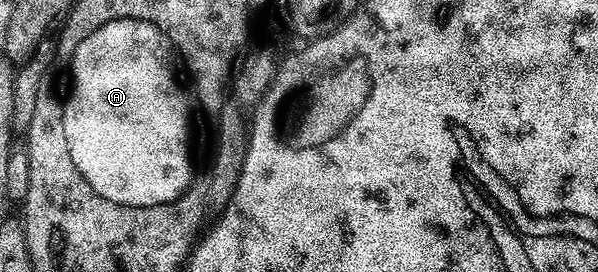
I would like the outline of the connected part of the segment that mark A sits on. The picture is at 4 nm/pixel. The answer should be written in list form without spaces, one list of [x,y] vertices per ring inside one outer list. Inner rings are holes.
[[[127,18],[90,32],[72,57],[72,91],[64,102],[70,160],[86,184],[114,204],[173,202],[194,181],[188,147],[192,110],[172,75],[173,54],[172,43],[158,27]]]

